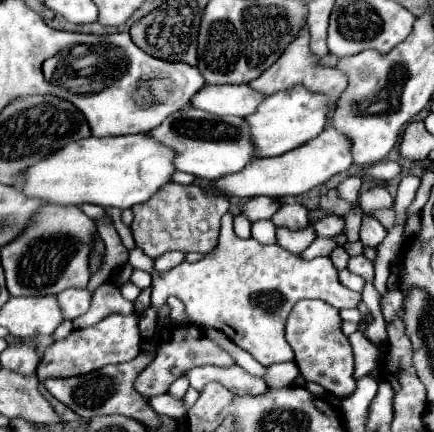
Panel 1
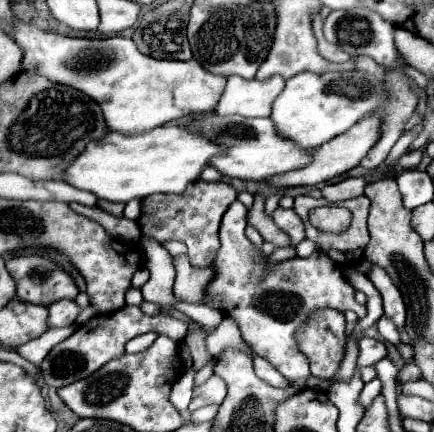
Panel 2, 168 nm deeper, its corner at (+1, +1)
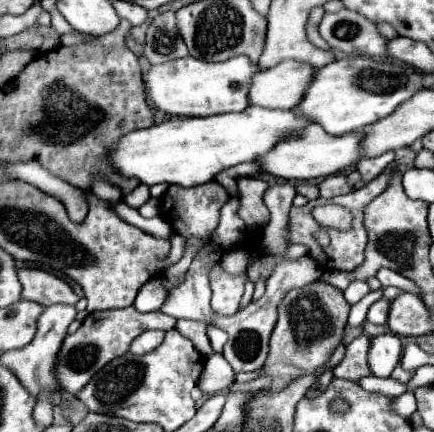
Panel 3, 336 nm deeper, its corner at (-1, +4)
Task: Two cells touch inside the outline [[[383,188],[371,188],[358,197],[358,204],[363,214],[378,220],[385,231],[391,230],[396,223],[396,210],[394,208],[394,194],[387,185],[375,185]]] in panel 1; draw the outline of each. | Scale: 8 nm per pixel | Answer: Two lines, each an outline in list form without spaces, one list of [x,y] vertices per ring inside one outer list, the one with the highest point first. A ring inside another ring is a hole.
[[[375,185],[383,188],[371,188],[369,186],[367,191],[358,197],[358,204],[366,212],[380,211],[380,209],[387,209],[394,205],[394,194],[387,192],[390,190],[387,185]]]
[[[394,205],[387,209],[380,209],[380,211],[373,211],[373,212],[363,212],[366,216],[371,216],[378,220],[383,228],[385,228],[385,231],[391,230],[393,227],[395,227],[396,223],[396,210],[394,208]]]

